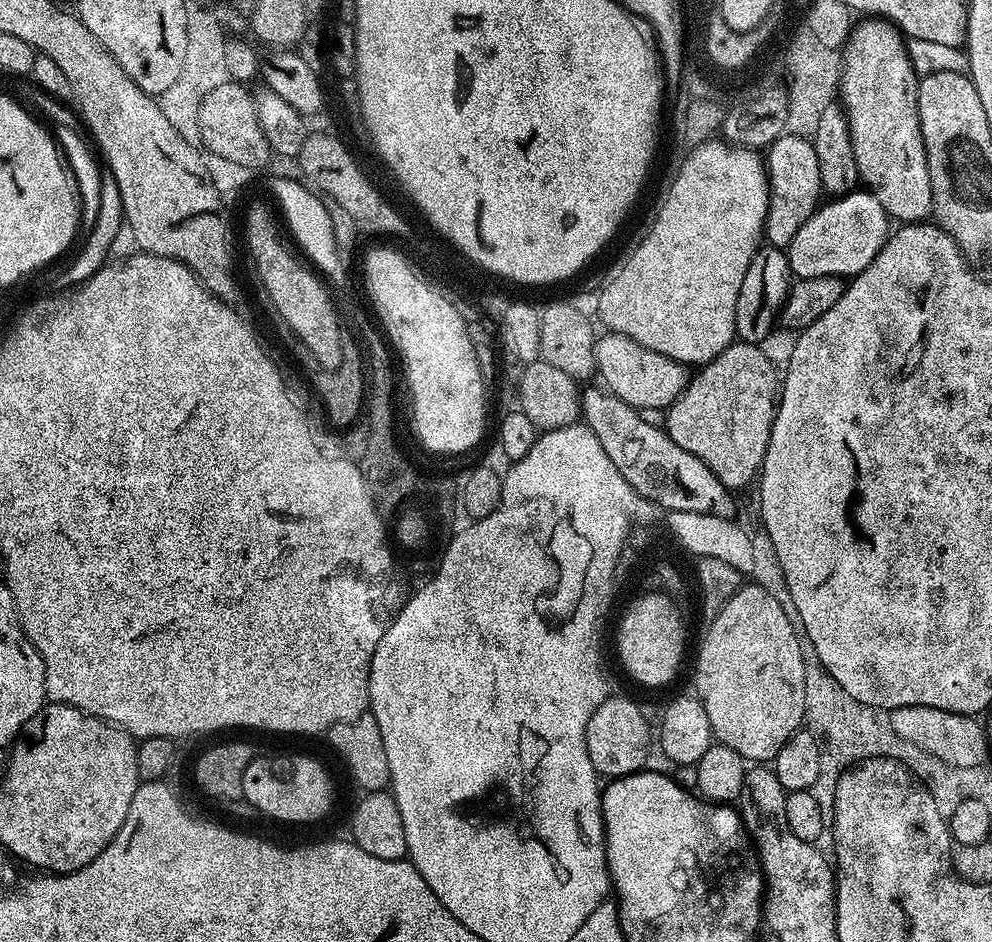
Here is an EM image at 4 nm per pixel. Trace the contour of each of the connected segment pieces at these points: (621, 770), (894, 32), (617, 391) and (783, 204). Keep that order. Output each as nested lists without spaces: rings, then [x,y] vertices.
[[[609,695],[590,714],[588,725],[586,726],[586,750],[590,754],[590,762],[594,770],[601,777],[619,778],[621,776],[630,776],[634,772],[641,771],[648,760],[648,747],[654,744],[654,732],[648,729],[648,720],[644,717],[644,712],[632,700],[627,700],[624,696]]]
[[[864,18],[853,27],[842,49],[844,68],[839,69],[838,93],[844,99],[842,112],[846,117],[852,154],[863,187],[884,207],[896,222],[924,222],[932,216],[932,187],[930,170],[926,162],[924,139],[918,114],[918,90],[920,85],[916,67],[912,65],[909,45],[898,31],[897,25],[884,18]]]
[[[604,334],[596,341],[596,366],[598,376],[604,379],[604,384],[609,388],[607,391],[620,402],[635,408],[637,410],[646,410],[644,408],[661,408],[667,410],[671,408],[672,403],[679,398],[688,386],[690,372],[685,365],[679,364],[676,360],[666,358],[654,350],[646,350],[640,344],[635,344],[632,340],[627,340],[623,336],[615,334]]]
[[[781,134],[773,139],[768,156],[766,152],[769,195],[765,231],[767,243],[772,246],[787,246],[800,227],[815,214],[822,197],[815,143],[811,139],[788,135]]]

